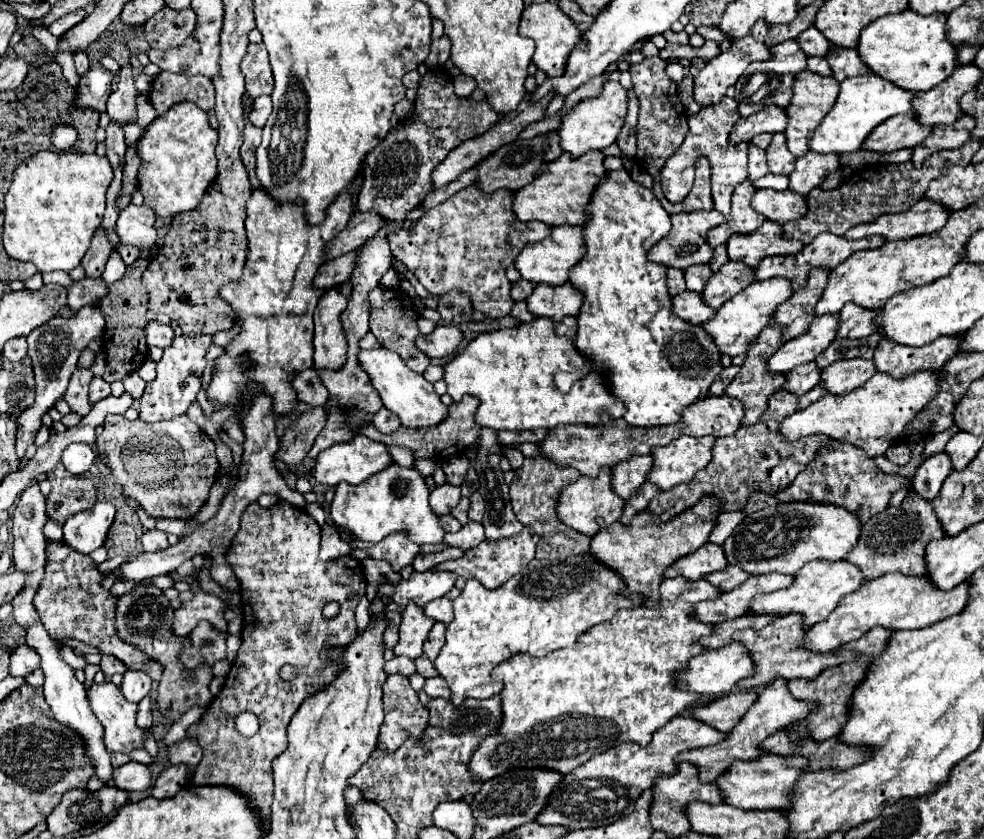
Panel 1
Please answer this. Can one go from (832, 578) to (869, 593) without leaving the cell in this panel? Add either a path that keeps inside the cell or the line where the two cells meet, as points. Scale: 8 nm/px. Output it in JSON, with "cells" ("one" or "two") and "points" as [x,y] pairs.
{"cells":"two","points":[[807,629],[814,626],[814,624],[822,622],[822,620],[826,620],[838,607],[840,600],[852,595],[852,592],[857,592],[867,581]]}

